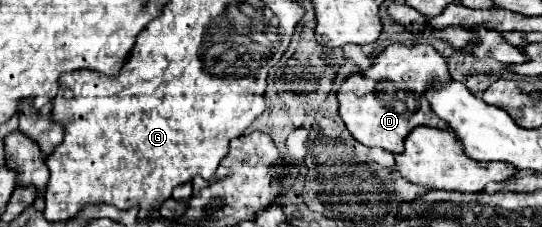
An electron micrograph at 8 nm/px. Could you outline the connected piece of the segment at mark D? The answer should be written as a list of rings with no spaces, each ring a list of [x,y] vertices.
[[[393,43],[375,59],[375,65],[371,65],[365,75],[357,73],[343,81],[341,91],[337,93],[341,119],[359,143],[367,147],[381,147],[391,153],[403,153],[403,141],[415,127],[449,127],[431,111],[431,105],[425,99],[425,91],[435,81],[449,83],[451,75],[447,61],[433,45]]]

